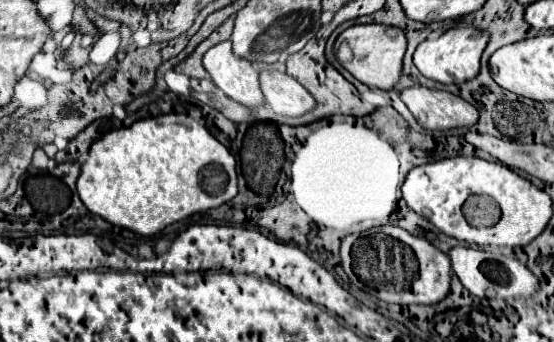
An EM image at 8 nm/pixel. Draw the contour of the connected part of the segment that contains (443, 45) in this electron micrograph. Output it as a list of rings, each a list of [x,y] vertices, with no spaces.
[[[453,27],[437,39],[425,39],[413,53],[415,67],[429,79],[439,83],[463,83],[479,73],[479,59],[487,45],[487,31],[475,27]]]

